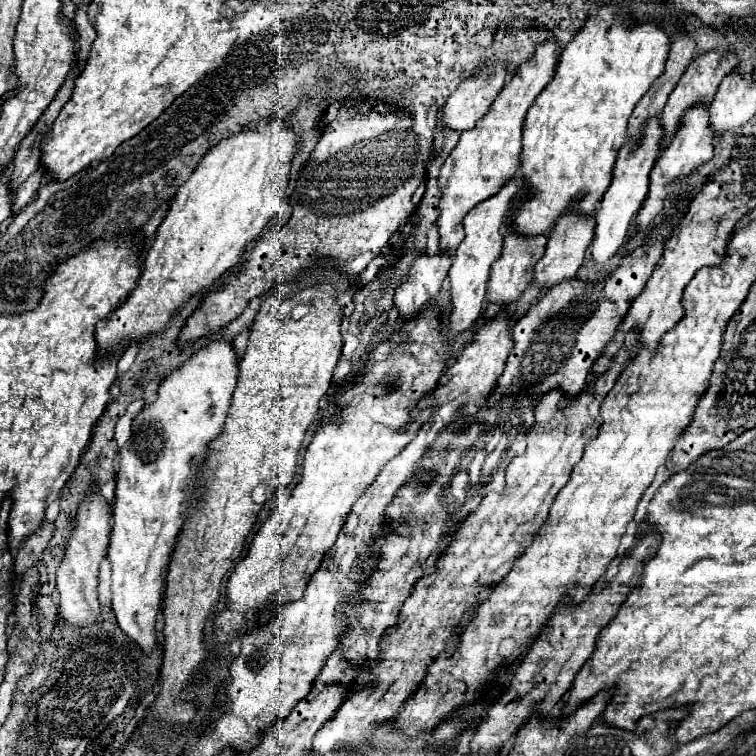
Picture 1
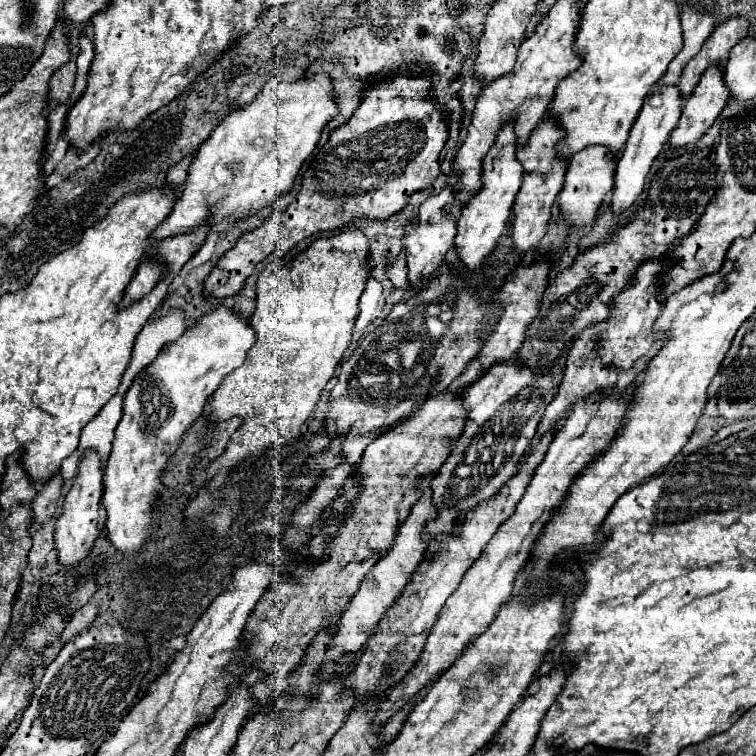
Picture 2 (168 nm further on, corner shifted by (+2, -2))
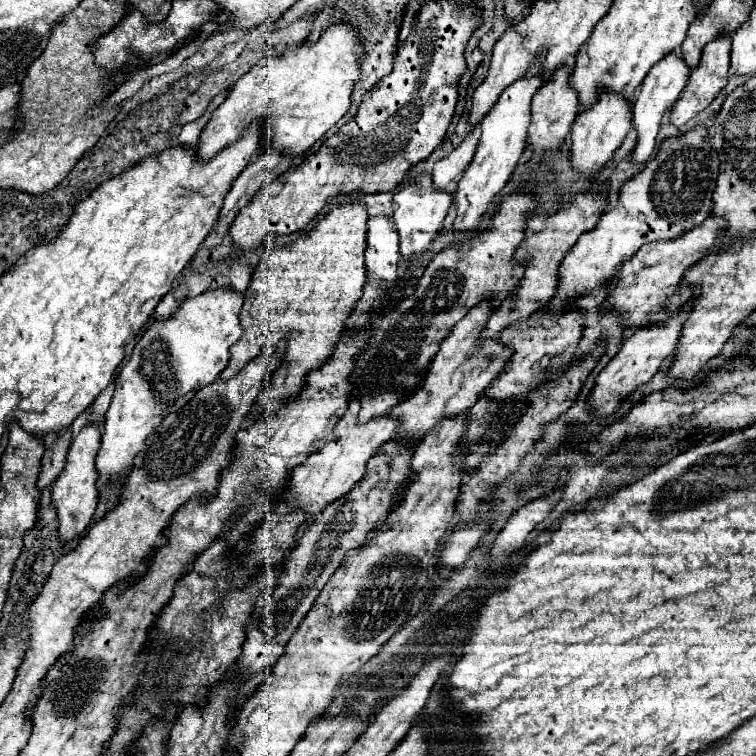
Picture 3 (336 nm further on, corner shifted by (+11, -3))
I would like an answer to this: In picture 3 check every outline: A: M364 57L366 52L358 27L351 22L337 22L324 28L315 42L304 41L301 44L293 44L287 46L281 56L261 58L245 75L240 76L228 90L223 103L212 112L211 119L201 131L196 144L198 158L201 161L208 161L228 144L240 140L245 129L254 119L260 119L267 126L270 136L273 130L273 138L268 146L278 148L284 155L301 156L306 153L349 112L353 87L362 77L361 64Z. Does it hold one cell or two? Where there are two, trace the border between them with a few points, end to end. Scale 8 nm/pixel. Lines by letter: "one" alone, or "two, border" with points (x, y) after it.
A: one

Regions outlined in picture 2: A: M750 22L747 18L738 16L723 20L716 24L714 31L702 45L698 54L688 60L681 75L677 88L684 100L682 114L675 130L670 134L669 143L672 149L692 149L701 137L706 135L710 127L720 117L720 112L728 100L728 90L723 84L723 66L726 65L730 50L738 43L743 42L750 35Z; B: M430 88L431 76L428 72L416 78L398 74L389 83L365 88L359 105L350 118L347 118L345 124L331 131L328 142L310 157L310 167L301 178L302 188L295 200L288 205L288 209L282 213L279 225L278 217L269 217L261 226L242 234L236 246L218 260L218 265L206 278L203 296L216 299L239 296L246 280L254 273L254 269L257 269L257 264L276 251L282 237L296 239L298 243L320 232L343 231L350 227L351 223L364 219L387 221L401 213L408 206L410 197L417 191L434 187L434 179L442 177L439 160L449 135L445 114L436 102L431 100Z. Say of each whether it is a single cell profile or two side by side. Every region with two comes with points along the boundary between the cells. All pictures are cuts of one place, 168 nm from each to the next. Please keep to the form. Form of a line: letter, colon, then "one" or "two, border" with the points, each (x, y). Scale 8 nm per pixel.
A: two, border (721, 69), (714, 65), (709, 67), (701, 75), (693, 91), (684, 101)
B: one

